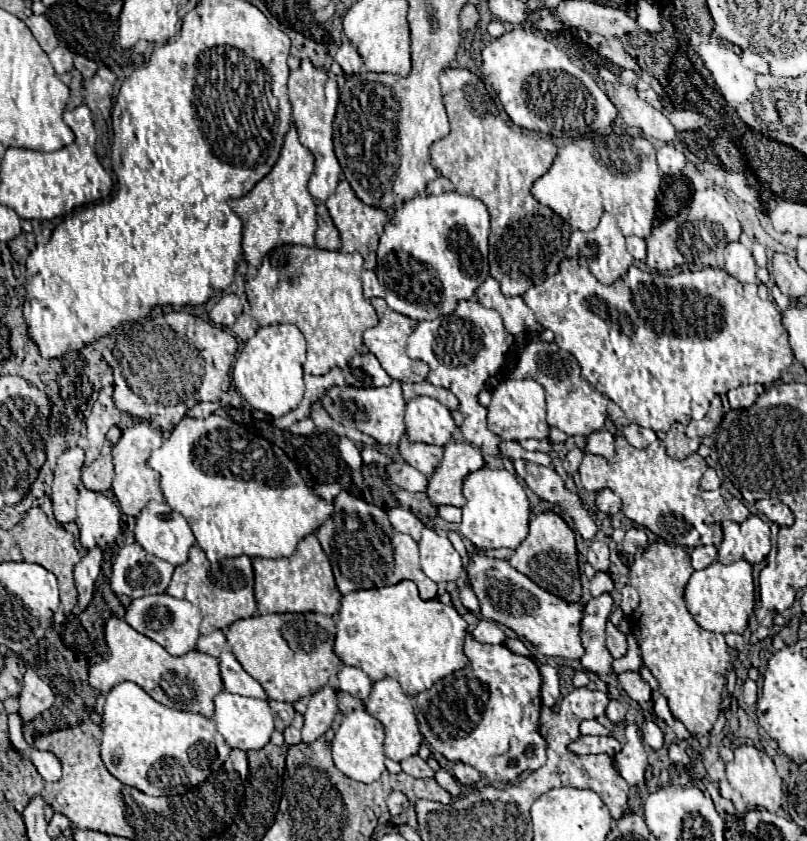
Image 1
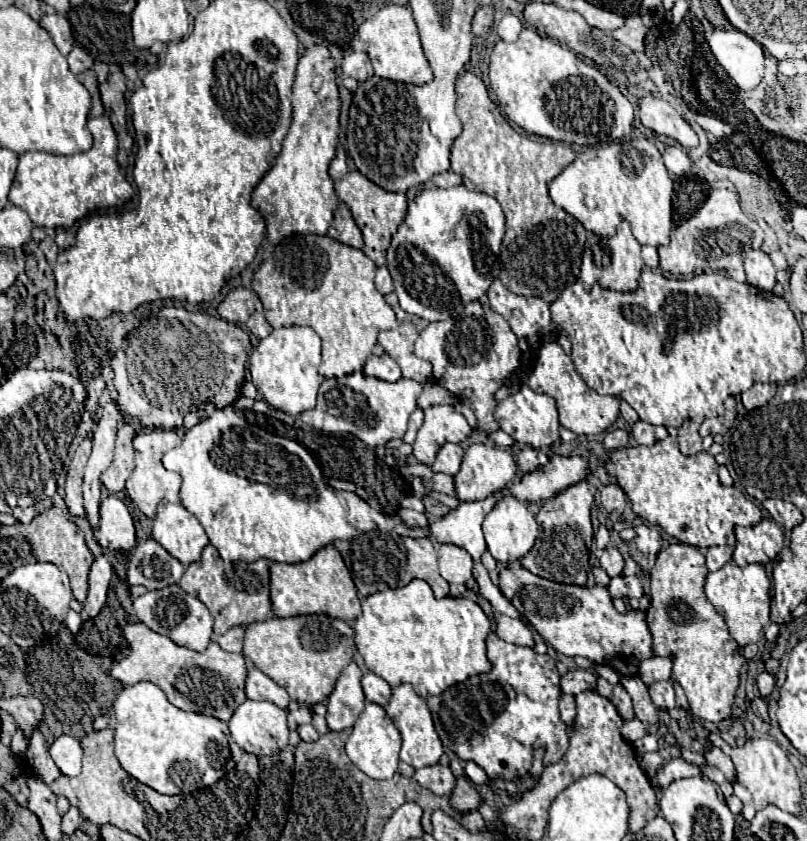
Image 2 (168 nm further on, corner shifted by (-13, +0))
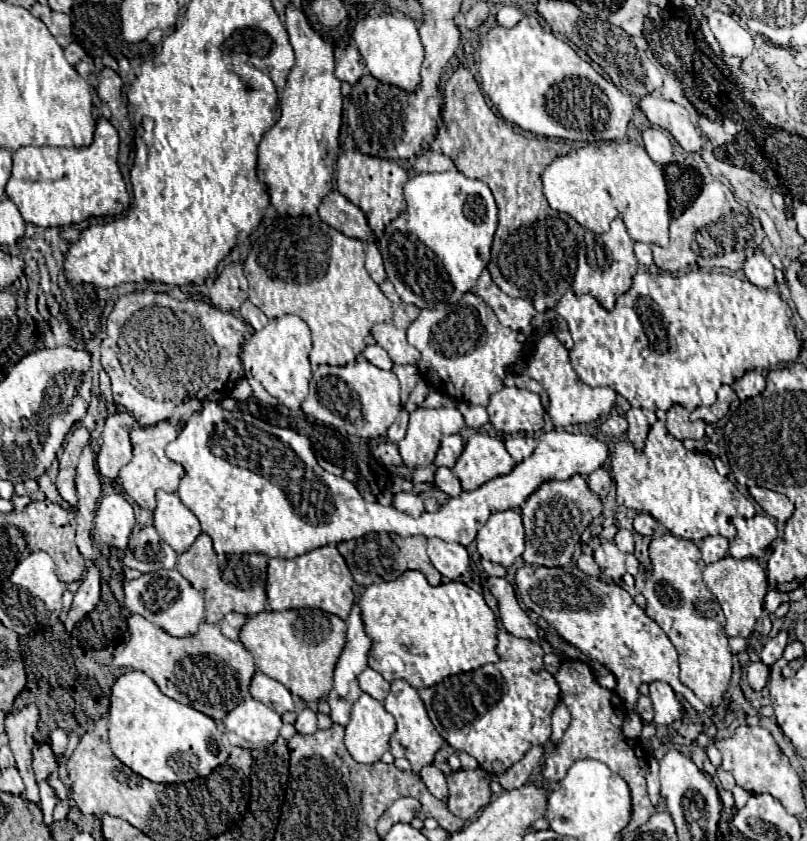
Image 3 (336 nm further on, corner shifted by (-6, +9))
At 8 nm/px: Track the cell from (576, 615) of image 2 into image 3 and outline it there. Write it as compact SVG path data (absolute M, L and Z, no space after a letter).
M524 565L514 575L514 585L520 593L526 609L534 611L538 617L546 619L552 629L560 633L568 643L578 647L590 659L602 663L608 671L616 675L618 689L628 711L636 709L638 687L650 681L664 681L666 667L670 665L671 687L678 695L686 697L696 713L704 713L706 705L680 683L678 679L678 653L666 633L644 613L642 607L618 585L592 579L578 567L534 567Z

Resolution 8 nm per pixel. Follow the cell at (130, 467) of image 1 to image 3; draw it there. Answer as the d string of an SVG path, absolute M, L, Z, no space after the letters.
M160 421L152 427L134 427L130 431L130 439L132 439L132 447L134 447L134 457L132 461L120 469L120 483L124 487L124 491L142 507L142 509L154 509L156 507L156 499L154 493L158 489L164 489L166 493L174 493L178 487L178 481L184 475L184 469L170 461L164 455L164 447L176 439L176 429L168 423L168 421Z

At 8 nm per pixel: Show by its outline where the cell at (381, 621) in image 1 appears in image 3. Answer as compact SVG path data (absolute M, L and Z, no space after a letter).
M406 571L406 573L402 573L402 575L400 575L398 579L394 579L394 581L384 581L384 583L366 587L366 589L362 591L358 603L360 603L360 609L362 609L364 631L366 631L368 637L372 639L372 649L370 649L370 653L368 653L368 665L370 665L372 669L376 669L378 673L382 673L382 677L384 677L386 681L390 681L390 683L392 683L394 679L404 679L404 681L408 681L414 689L424 689L424 687L432 687L432 685L440 683L442 679L446 679L446 677L450 677L450 675L458 675L458 673L464 673L464 671L472 671L472 669L478 669L478 667L482 667L482 665L486 665L486 663L496 663L496 661L498 661L498 655L496 655L496 651L494 651L494 647L496 647L496 631L498 631L498 627L496 627L496 617L494 617L494 613L490 611L490 607L484 603L484 597L482 597L480 593L476 593L474 589L466 587L464 583L450 581L450 583L440 583L438 587L432 587L420 571Z

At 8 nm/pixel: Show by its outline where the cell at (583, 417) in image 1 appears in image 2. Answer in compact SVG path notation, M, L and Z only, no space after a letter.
M549 342L541 348L537 366L535 366L533 374L529 376L527 384L535 392L549 394L551 398L555 398L561 426L569 428L575 434L585 434L585 436L601 434L611 424L615 424L615 420L619 416L619 400L615 396L599 396L593 390L589 390L587 384L575 372L575 366L573 366L571 358L563 352L563 348L557 342Z

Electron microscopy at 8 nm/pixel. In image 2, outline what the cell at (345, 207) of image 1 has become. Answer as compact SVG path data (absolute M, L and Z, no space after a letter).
M351 170L349 174L345 174L345 178L337 180L335 182L335 192L337 192L339 200L343 200L349 206L357 226L363 232L363 240L365 240L363 252L377 266L383 266L385 264L385 252L391 244L391 238L393 238L395 230L399 228L399 224L403 222L403 218L407 214L407 196L403 192L383 190L381 186L373 184L367 176L363 176L359 170Z

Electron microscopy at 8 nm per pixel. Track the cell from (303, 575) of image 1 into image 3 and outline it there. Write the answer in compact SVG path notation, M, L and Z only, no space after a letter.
M324 545L312 549L294 559L270 559L268 563L268 579L266 579L266 595L268 605L274 611L288 611L288 609L322 609L326 613L338 615L346 619L354 605L354 579L338 553L336 545Z

